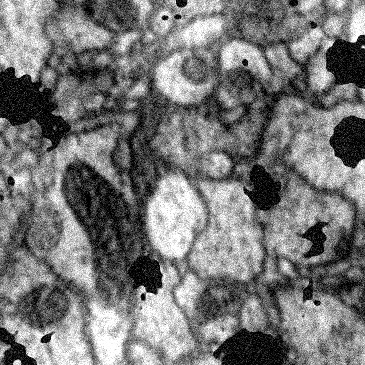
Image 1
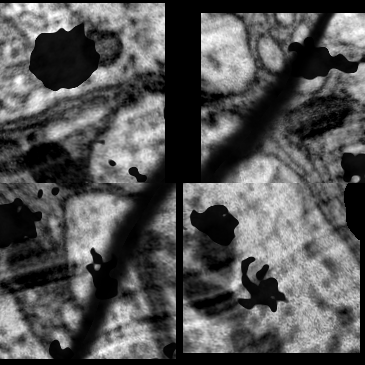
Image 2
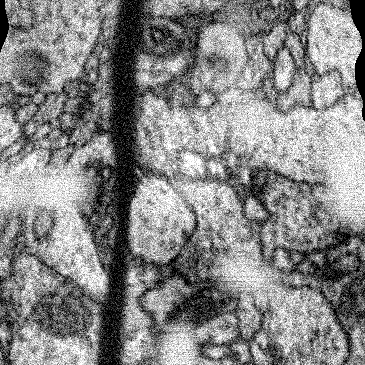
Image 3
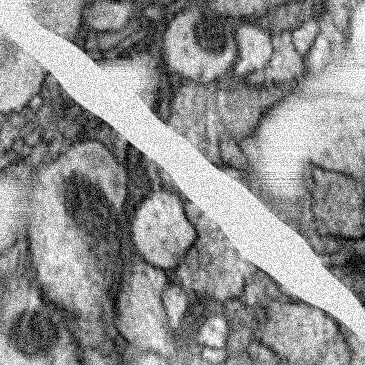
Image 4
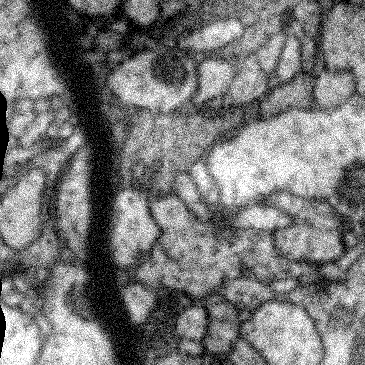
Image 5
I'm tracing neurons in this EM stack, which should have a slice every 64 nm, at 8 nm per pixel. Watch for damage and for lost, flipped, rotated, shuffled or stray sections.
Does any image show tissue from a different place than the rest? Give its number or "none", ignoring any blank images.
2

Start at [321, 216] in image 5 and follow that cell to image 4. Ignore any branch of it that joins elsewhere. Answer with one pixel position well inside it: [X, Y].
[337, 205]

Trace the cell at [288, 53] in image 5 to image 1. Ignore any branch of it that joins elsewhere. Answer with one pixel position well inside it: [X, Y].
[321, 71]

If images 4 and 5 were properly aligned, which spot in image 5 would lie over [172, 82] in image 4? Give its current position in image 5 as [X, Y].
[127, 113]

